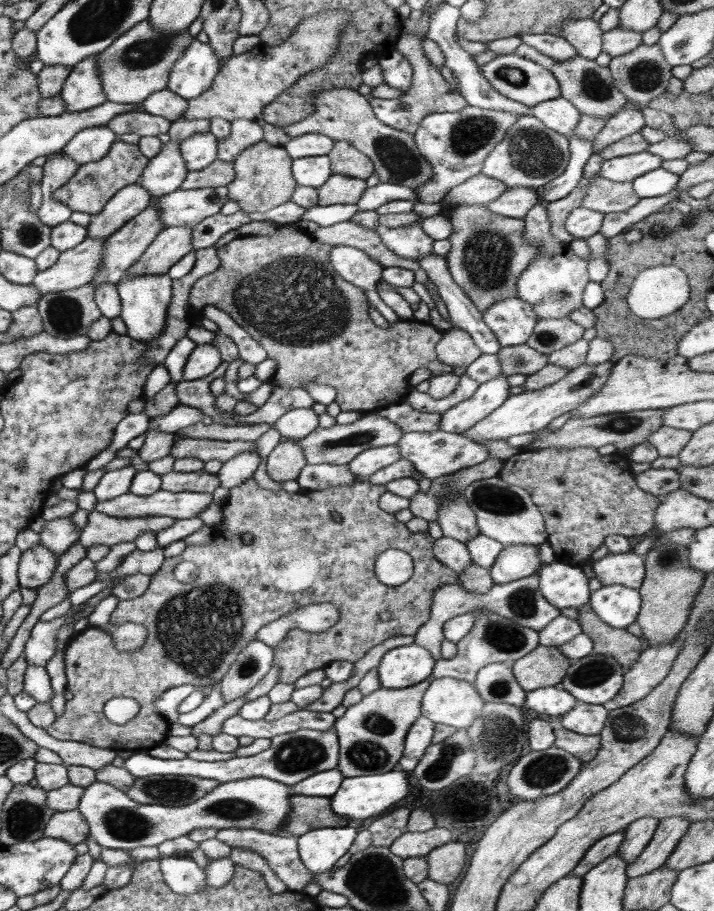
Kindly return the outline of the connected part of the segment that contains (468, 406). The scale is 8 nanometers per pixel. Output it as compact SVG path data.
M504 374L479 384L472 397L441 414L439 429L452 434L463 434L473 424L494 412L510 396L510 388L508 377Z

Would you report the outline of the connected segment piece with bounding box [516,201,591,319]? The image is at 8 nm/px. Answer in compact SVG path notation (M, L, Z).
M542 201L536 203L524 216L524 232L522 236L529 243L541 246L542 256L536 256L532 264L520 274L516 293L518 298L532 305L532 311L540 319L562 319L570 312L583 306L584 289L591 282L588 279L587 262L574 254L570 249L561 248L552 236L548 213Z

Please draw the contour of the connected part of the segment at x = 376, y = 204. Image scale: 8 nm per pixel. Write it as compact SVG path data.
M379 182L376 186L366 187L357 205L360 211L376 211L383 204L393 200L409 200L415 204L419 198L417 198L415 190L407 186Z

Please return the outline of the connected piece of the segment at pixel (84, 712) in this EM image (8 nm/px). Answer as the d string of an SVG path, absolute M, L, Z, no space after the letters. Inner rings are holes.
M249 478L246 482L230 489L229 500L221 507L222 520L220 524L214 526L213 533L211 534L210 541L208 544L192 544L186 546L183 553L180 556L172 558L165 558L162 566L151 575L151 581L149 582L148 588L144 591L142 596L137 596L130 600L120 600L110 615L110 624L126 624L127 622L135 622L141 624L148 630L148 636L144 644L135 651L122 652L119 651L114 644L112 638L110 638L109 632L104 631L100 627L87 626L81 632L76 633L74 638L69 640L66 652L64 653L64 664L65 664L65 675L67 678L66 688L73 694L70 700L65 701L65 712L64 715L60 715L52 726L46 729L46 733L50 736L55 737L57 740L74 740L80 743L90 744L91 746L98 748L110 748L118 753L131 753L136 750L149 749L150 747L156 747L160 745L169 737L168 732L170 725L165 718L162 718L155 709L155 698L158 698L166 690L174 688L175 686L182 686L183 684L191 684L196 688L203 686L210 686L218 684L222 677L228 672L230 665L236 660L237 654L245 647L249 642L252 642L256 638L256 632L266 626L273 620L278 620L281 616L292 612L299 606L308 606L309 604L318 604L319 602L329 602L338 608L340 616L336 621L336 624L328 631L320 632L315 629L314 626L308 630L292 629L289 630L287 637L273 649L274 658L273 666L280 669L277 683L293 684L293 682L304 676L304 673L310 672L316 668L323 668L329 662L335 660L347 660L348 662L356 662L360 660L373 646L384 642L388 638L393 636L414 636L418 629L430 618L430 609L432 606L432 595L436 592L437 588L445 584L456 584L459 576L457 572L454 572L451 568L448 568L445 564L442 564L432 554L432 545L435 538L432 535L428 535L428 532L412 533L406 525L402 522L398 522L394 514L386 512L384 509L379 507L379 498L382 493L386 491L384 484L372 484L367 479L357 480L354 484L348 486L337 486L336 488L325 488L324 490L300 490L299 492L288 492L284 489L276 492L268 489L261 488L253 478ZM332 512L338 512L341 516L340 522L334 520ZM242 534L250 534L252 536L252 542L266 542L264 538L272 538L276 540L276 544L280 544L280 548L290 548L290 550L276 550L276 548L264 548L264 546L244 546L242 542ZM389 548L399 548L410 554L413 560L413 575L410 580L406 582L405 586L400 587L389 587L382 584L375 575L375 562L376 557ZM190 560L194 562L198 567L200 573L196 579L190 583L182 583L174 577L174 568L179 562ZM116 697L128 697L133 698L140 705L139 713L128 723L124 725L118 725L110 722L103 713L103 706L107 700Z

